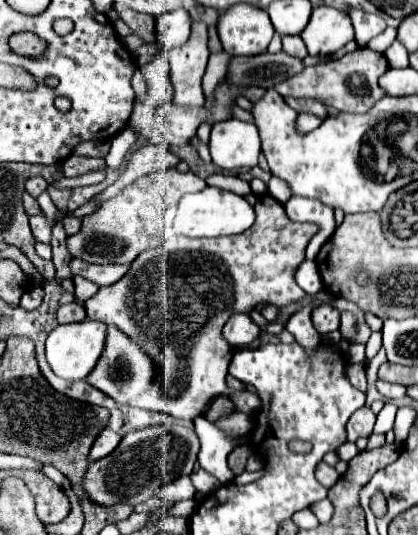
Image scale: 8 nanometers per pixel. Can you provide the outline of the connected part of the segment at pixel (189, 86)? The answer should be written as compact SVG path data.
M191 18L191 22L193 22L193 30L191 30L189 42L169 52L171 82L175 88L173 100L175 104L201 106L205 102L205 96L201 90L201 76L205 72L207 58L209 58L207 26L195 18Z

